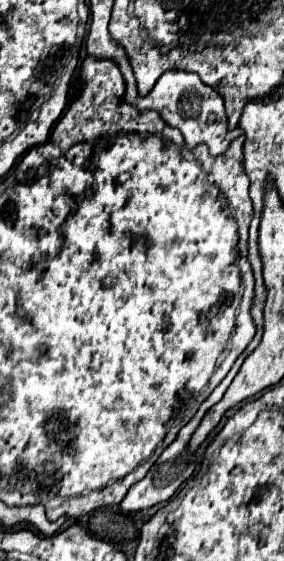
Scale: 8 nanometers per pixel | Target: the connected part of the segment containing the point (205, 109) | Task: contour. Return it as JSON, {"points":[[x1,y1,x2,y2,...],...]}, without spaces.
{"points":[[171,69,161,75,161,81,157,81,157,85,145,97,141,97,137,93,135,81,125,81,125,83,127,83,125,101,133,103,139,111,141,109,157,109,161,113,161,117,171,127,179,127,189,149,193,149,199,143,207,143,211,155,221,155,229,147,229,143,243,133,239,127,235,131,227,129,227,115,225,115,225,107,223,107,223,97,213,87,205,85,197,77,197,73]]}

